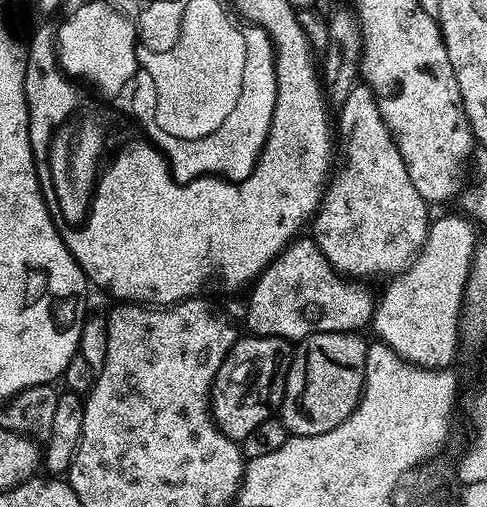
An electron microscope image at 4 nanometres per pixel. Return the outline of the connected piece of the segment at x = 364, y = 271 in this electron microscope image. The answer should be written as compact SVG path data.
M357 83L338 113L338 149L344 152L344 166L331 180L310 233L312 229L316 246L338 274L348 279L388 279L403 273L426 243L430 205L410 183L406 163L382 119L371 86Z

